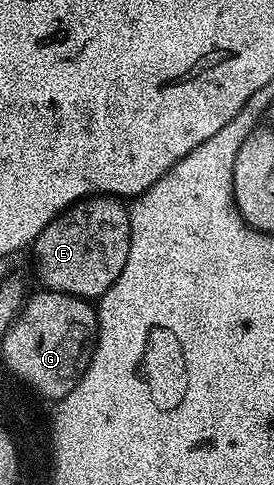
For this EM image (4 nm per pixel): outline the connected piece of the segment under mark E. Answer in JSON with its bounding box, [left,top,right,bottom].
[32,196,130,300]

